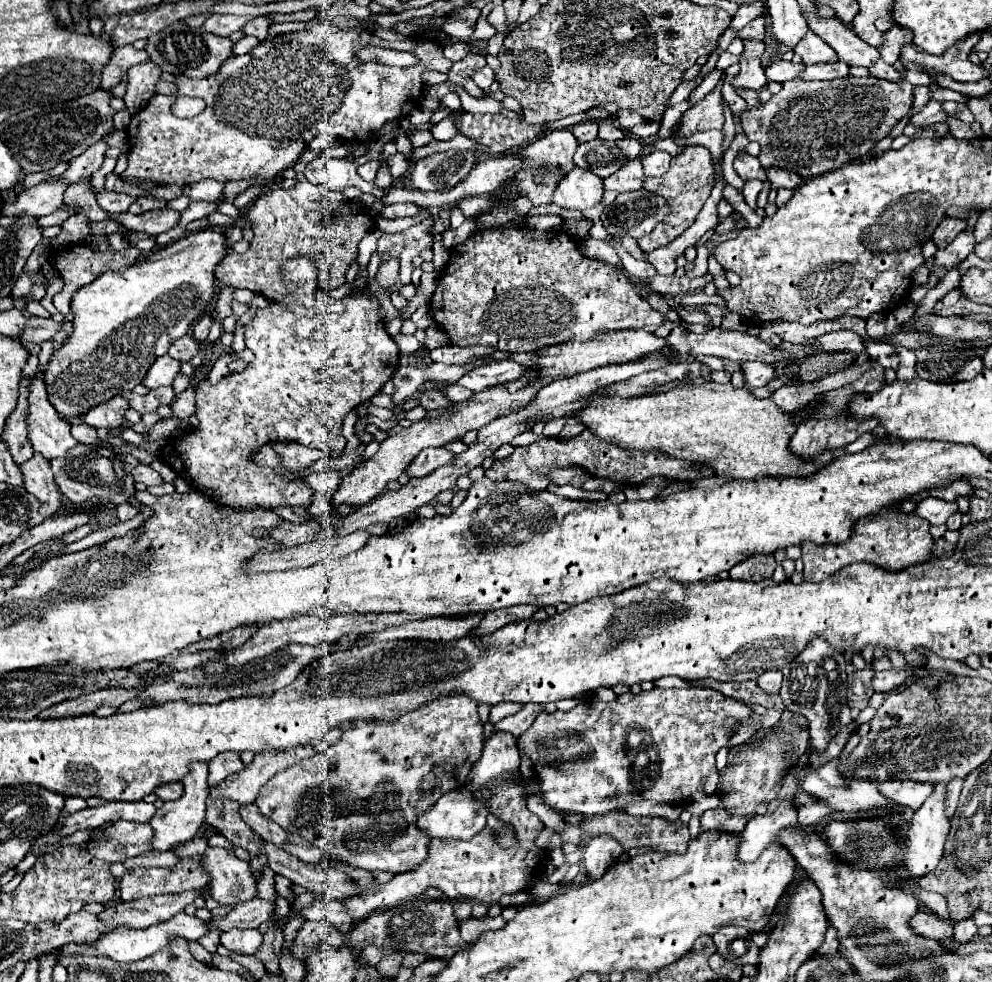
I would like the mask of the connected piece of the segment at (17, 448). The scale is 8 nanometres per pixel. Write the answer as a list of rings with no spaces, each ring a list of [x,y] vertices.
[[[24,376],[20,380],[20,398],[18,404],[14,408],[14,412],[8,416],[2,438],[8,442],[8,448],[14,456],[16,464],[22,464],[24,460],[28,460],[34,454],[34,448],[28,440],[28,396],[30,396],[30,384],[34,378]]]

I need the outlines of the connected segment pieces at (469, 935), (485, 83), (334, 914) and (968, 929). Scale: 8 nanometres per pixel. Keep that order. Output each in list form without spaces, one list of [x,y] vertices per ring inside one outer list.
[[[470,916],[468,920],[462,920],[460,922],[460,934],[466,942],[470,940],[478,940],[478,936],[482,936],[482,932],[488,932],[488,930],[498,930],[502,928],[506,922],[502,916],[496,916],[496,918],[490,918],[490,916],[482,916],[482,918],[474,918]]]
[[[484,66],[484,68],[480,68],[480,70],[476,70],[476,72],[472,74],[472,80],[474,80],[476,86],[480,86],[482,90],[488,90],[488,88],[492,86],[492,82],[494,82],[494,70],[492,70],[490,66]]]
[[[320,898],[320,900],[312,902],[310,906],[306,906],[306,908],[302,910],[302,918],[304,918],[304,920],[324,920],[324,922],[330,922],[330,924],[334,924],[334,926],[340,930],[340,934],[344,934],[344,936],[350,932],[352,922],[354,922],[354,920],[350,920],[350,916],[344,912],[344,908],[342,908],[342,904],[340,904],[338,900],[324,900],[324,898]]]
[[[968,916],[964,920],[958,920],[954,924],[954,940],[956,942],[960,942],[960,944],[970,942],[974,934],[976,934],[976,924],[974,924],[974,918],[972,916]]]

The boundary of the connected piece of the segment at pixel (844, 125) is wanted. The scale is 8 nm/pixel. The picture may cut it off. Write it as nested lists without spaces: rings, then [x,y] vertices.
[[[836,78],[828,82],[804,82],[804,80],[790,80],[782,84],[782,90],[774,94],[768,102],[748,108],[742,112],[742,128],[752,142],[762,146],[758,156],[762,168],[784,168],[790,172],[800,174],[802,178],[814,178],[826,174],[830,170],[840,168],[856,158],[866,156],[872,152],[874,144],[890,134],[894,124],[910,112],[912,106],[912,90],[910,82],[888,82],[880,78]]]

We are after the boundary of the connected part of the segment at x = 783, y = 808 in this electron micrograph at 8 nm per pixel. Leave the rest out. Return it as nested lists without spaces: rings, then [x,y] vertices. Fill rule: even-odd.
[[[786,776],[780,790],[788,790],[786,794],[778,796],[774,802],[768,804],[768,812],[762,816],[754,816],[740,834],[738,846],[738,860],[740,862],[754,862],[760,858],[764,848],[776,840],[782,828],[796,824],[796,808],[792,804],[794,792],[798,790],[798,782],[794,776]]]

